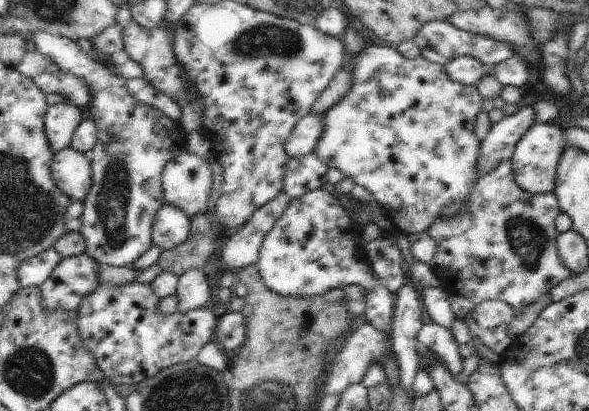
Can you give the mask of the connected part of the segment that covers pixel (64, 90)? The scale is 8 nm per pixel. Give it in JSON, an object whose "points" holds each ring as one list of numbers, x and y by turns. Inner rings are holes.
{"points":[[45,72,38,75,33,81,45,95,58,93,67,101,73,101,77,107,85,107,93,95,90,85,75,74]]}

